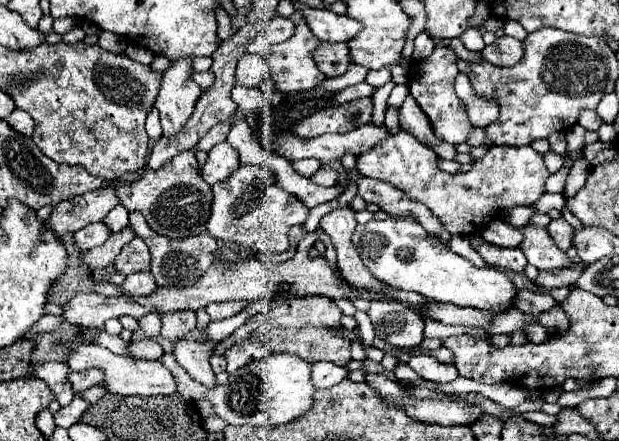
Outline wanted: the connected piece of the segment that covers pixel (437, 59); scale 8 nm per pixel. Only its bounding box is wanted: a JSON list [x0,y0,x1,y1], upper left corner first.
[408,44,474,144]

